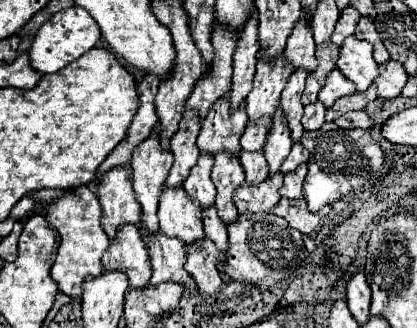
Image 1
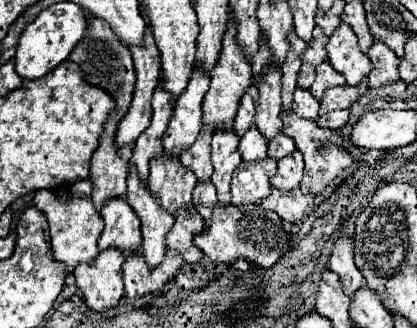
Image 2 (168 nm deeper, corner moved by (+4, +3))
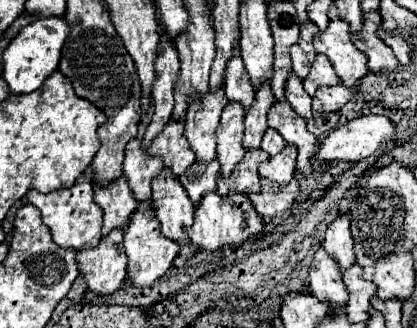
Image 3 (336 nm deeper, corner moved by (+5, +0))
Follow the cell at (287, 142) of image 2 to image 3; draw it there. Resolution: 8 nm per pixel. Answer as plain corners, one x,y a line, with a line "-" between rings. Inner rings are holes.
268,128
268,130
266,130
266,134
264,134
264,140
262,140
260,148
262,148
262,150
266,150
270,156
276,156
284,146
286,146
284,138
282,138
274,128

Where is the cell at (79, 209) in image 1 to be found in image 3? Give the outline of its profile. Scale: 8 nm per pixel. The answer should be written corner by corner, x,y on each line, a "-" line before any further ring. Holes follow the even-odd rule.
82,174
82,178
78,178
72,188
56,190
52,194
40,194
40,192
32,190
26,194
26,198
30,204
34,204
40,210
42,222
50,228
52,240
58,246
80,250
84,246
96,246
100,242
102,208
92,198
92,178
88,178
88,174

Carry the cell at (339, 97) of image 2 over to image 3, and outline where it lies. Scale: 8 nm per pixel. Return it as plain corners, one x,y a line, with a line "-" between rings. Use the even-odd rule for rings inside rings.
336,84
336,86
320,86
312,98
312,114
314,118
330,114
330,112
338,112
354,94
358,92
356,86
348,88
344,84

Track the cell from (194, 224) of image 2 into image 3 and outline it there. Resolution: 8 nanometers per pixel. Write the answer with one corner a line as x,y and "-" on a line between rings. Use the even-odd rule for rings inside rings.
164,166
160,176
152,180
152,192
156,192
156,218
162,226
162,234
178,244
190,242
184,226
192,224
194,204
170,168

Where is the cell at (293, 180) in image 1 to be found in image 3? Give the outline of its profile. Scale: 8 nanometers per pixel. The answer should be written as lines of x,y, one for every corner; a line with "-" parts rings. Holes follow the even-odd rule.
286,144
280,154
262,162
258,166
258,172
260,176
274,180
278,184
288,184
294,178
294,168
296,168
296,146

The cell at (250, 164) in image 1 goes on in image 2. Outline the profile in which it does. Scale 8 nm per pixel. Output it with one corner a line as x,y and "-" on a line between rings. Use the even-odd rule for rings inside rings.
255,125
239,141
239,153
241,153
245,163
263,161
267,157
267,141
263,139
263,135
257,131

